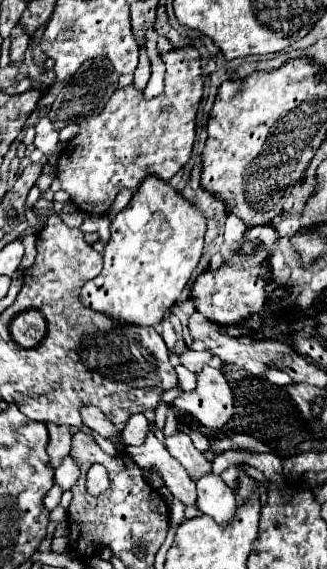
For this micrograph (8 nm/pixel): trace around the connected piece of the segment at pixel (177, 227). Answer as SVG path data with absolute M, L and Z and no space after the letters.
M149 174L129 206L111 222L103 272L83 286L81 302L121 322L157 326L199 264L205 228L205 216L195 204L185 200L169 182Z

